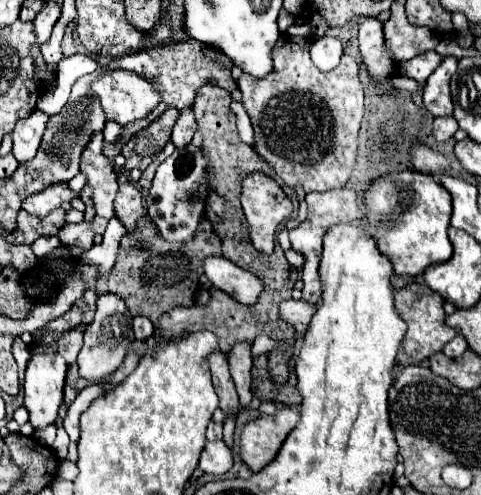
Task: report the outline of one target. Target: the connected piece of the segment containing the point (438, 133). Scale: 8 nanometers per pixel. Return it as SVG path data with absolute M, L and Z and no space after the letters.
M438 117L434 119L434 139L436 141L448 141L458 131L458 123L454 117Z

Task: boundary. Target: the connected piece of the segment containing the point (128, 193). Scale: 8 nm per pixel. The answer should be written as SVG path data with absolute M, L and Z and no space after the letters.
M118 177L118 195L114 199L116 205L116 217L124 223L128 231L134 231L136 221L146 215L142 207L142 193L128 181L128 177Z

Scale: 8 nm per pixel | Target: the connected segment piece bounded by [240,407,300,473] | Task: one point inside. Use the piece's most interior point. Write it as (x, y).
(262, 438)

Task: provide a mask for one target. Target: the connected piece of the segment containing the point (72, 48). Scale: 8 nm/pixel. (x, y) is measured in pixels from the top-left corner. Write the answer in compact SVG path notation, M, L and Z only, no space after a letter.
M74 21L70 22L64 33L64 41L62 41L62 53L64 57L70 57L76 53L76 45L74 45L74 39L72 36L73 31L76 28Z

